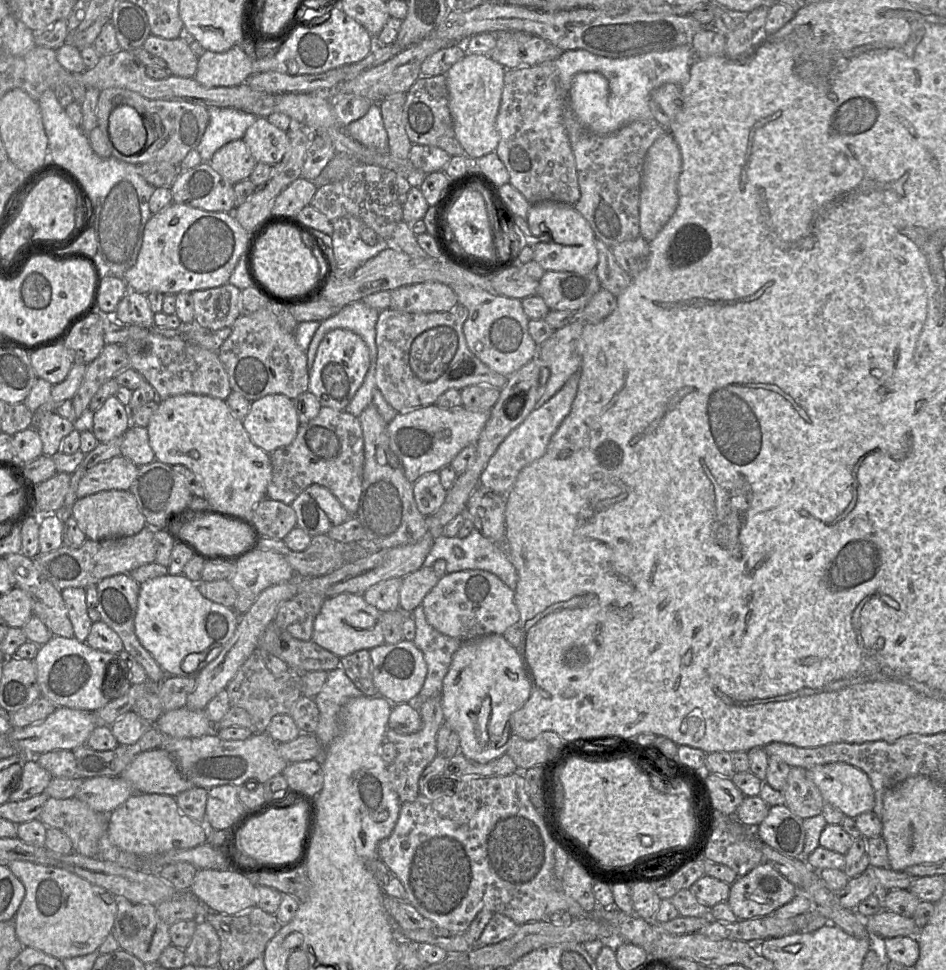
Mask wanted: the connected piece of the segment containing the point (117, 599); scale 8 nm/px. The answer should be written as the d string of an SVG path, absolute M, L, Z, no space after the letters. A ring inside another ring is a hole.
M116 574L100 580L96 584L96 588L100 619L119 635L123 642L124 650L144 668L148 680L152 683L160 684L167 675L152 655L141 645L134 630L139 584L129 574Z

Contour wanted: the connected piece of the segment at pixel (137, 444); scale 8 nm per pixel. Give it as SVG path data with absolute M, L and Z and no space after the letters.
M131 425L122 435L120 455L137 466L154 461L155 455L149 445L146 427Z

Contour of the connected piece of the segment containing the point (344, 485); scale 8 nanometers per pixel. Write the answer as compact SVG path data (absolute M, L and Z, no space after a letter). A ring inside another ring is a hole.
M322 406L315 418L306 424L300 424L297 435L290 444L270 453L270 460L272 478L266 490L267 498L291 504L308 486L319 484L328 488L351 516L356 514L362 493L364 470L364 440L359 417L345 410Z

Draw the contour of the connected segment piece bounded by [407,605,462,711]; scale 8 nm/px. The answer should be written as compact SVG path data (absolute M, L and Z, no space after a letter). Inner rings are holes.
M421 605L414 609L411 616L416 628L412 642L423 653L427 665L427 675L420 692L407 703L419 711L428 698L441 695L443 679L462 641L436 631L427 622Z

